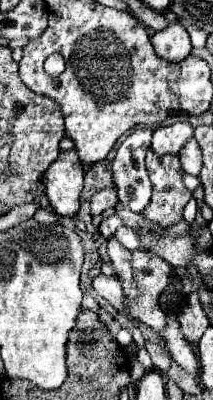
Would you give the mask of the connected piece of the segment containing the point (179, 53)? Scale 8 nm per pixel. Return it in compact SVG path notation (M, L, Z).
M169 24L167 28L155 32L151 36L151 44L155 52L169 62L179 62L191 54L191 40L181 24Z

